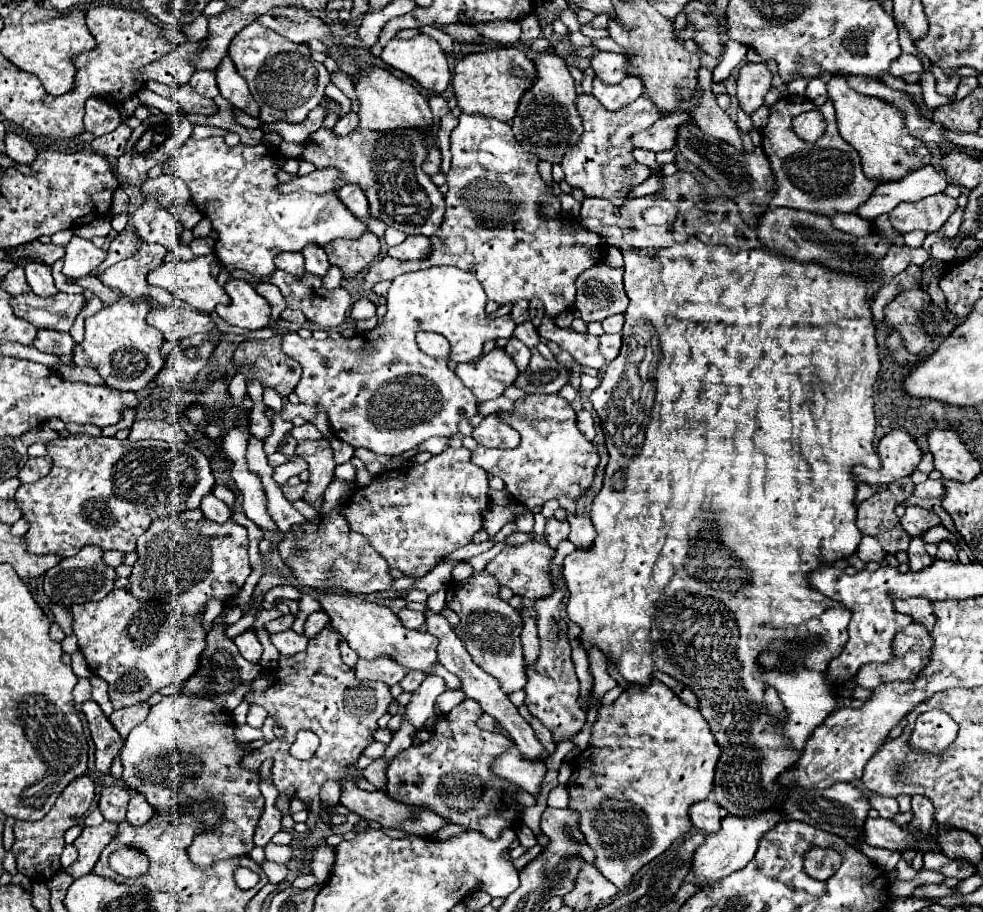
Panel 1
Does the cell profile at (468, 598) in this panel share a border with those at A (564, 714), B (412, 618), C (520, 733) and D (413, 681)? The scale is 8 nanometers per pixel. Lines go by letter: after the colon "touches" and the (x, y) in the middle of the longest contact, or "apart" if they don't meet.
A: touches (525, 675)
B: apart
C: touches (477, 664)
D: apart

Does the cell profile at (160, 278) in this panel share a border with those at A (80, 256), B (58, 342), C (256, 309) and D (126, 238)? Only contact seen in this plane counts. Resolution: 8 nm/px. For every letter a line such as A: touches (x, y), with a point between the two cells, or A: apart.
A: apart
B: apart
C: touches (226, 303)
D: apart

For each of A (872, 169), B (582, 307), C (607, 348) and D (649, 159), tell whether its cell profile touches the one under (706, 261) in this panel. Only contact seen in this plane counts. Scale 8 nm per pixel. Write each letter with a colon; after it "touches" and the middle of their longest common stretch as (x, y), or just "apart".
A: apart
B: touches (625, 290)
C: touches (619, 350)
D: apart

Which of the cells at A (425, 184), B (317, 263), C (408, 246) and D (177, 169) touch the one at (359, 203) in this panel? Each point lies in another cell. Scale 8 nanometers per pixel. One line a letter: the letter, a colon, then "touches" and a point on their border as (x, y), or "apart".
A: touches (363, 193)
B: apart
C: apart
D: touches (347, 208)

